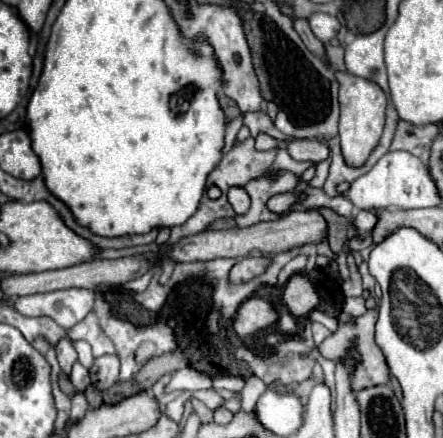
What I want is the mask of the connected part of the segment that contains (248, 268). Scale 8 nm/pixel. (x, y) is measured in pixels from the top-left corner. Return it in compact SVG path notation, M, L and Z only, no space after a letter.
M253 255L253 257L245 257L241 259L233 269L231 269L231 281L233 283L243 283L247 279L253 279L255 275L263 273L267 267L267 259L263 255Z

